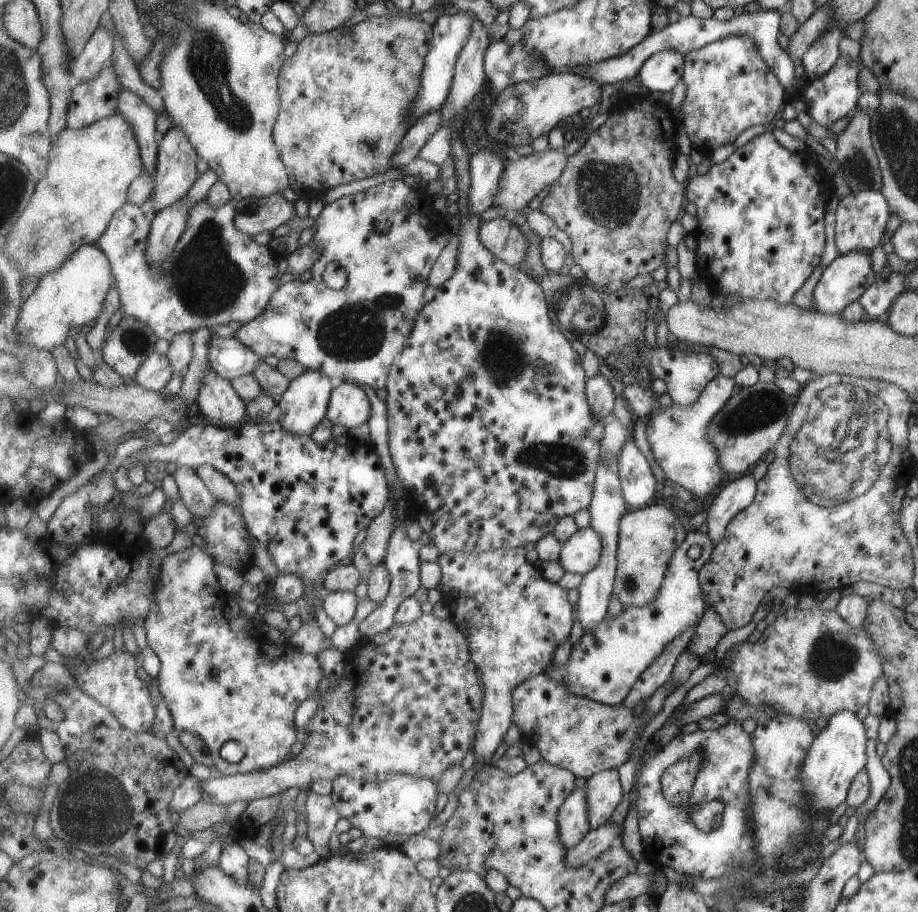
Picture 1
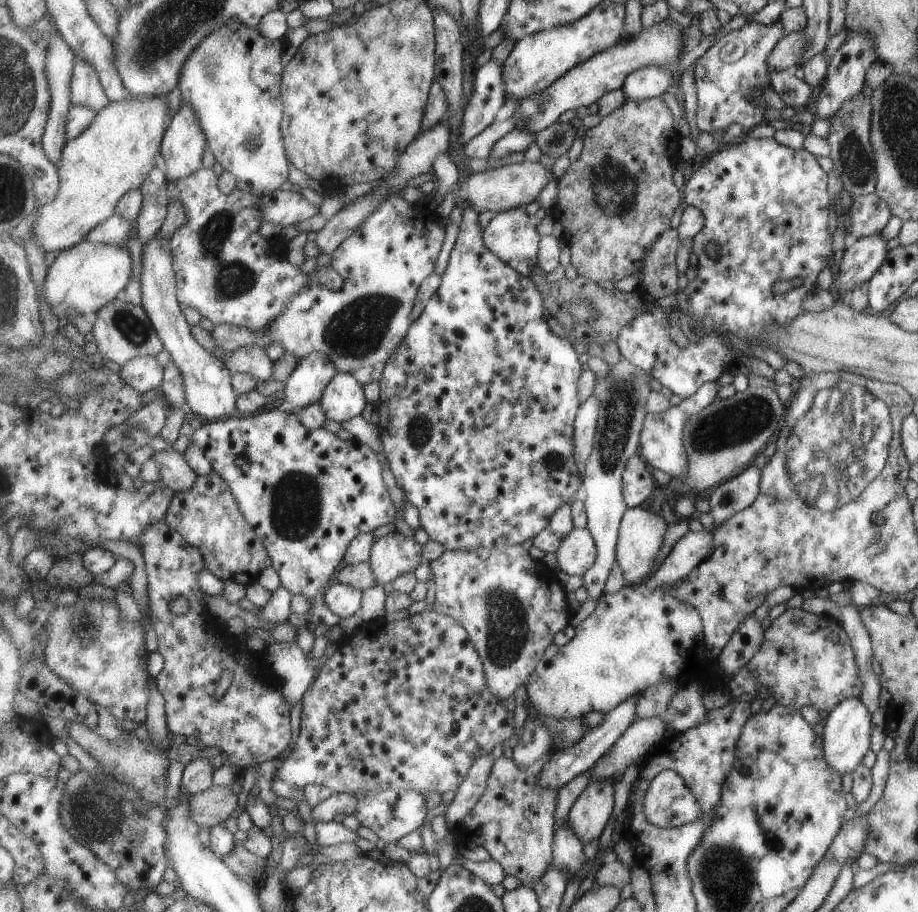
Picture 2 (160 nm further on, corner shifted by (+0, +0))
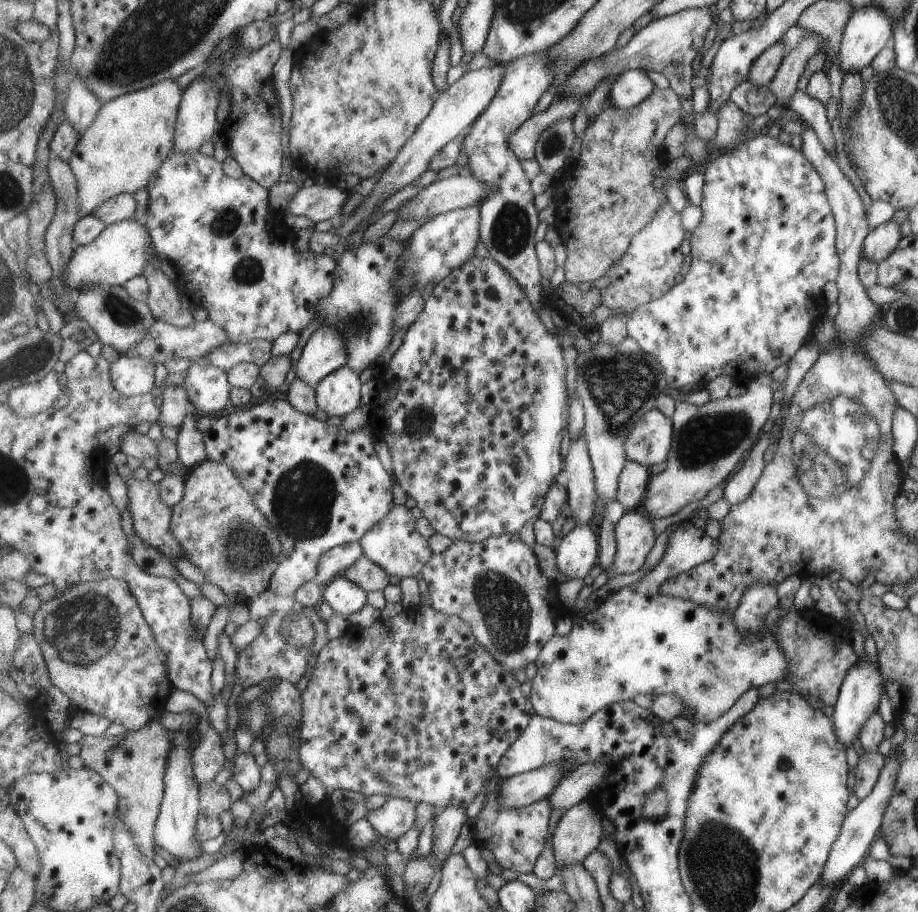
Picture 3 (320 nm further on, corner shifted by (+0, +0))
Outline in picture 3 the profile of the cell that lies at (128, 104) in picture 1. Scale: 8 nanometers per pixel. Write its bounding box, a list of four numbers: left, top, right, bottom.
[143,239,195,327]

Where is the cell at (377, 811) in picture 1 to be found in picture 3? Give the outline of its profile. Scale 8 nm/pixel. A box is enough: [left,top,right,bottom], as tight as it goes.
[366,797,418,841]

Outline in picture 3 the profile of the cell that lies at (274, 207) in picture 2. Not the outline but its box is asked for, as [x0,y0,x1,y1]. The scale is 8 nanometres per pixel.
[286,182,352,223]

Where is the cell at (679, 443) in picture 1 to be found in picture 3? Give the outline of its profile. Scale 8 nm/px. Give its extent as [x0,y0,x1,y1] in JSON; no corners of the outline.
[626,407,674,469]

